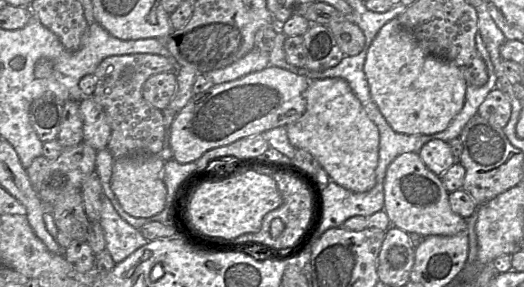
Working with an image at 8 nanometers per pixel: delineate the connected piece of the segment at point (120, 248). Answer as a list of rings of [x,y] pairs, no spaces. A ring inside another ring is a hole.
[[[103,194],[100,225],[104,231],[106,249],[115,264],[122,262],[149,241],[140,231],[124,221]]]

